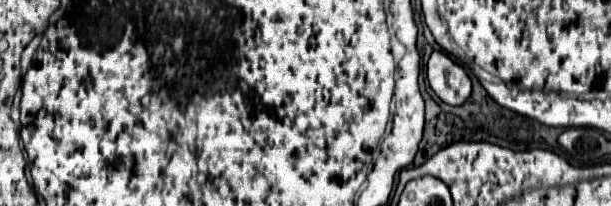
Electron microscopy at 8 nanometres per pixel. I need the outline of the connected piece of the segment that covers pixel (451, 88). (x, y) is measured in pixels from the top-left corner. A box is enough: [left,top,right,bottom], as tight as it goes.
[427,50,471,106]

